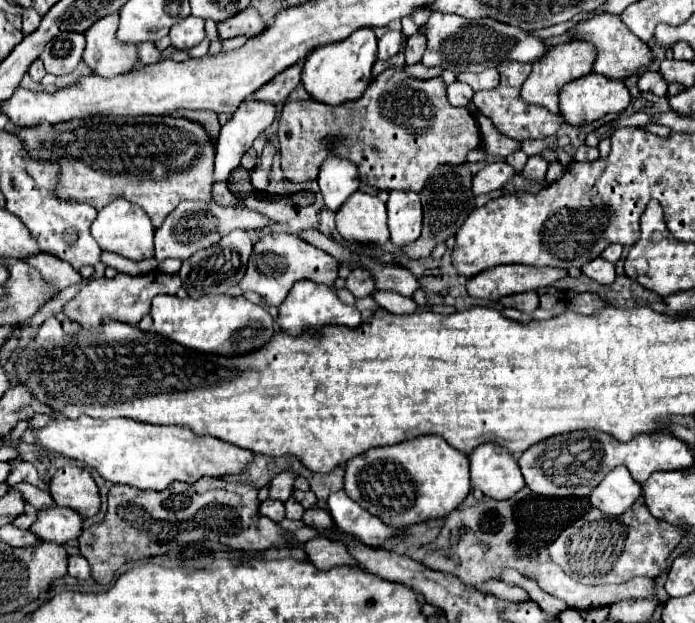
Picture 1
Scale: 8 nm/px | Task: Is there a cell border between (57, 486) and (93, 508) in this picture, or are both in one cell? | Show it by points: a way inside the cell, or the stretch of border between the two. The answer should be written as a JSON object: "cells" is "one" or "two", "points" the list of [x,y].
{"cells":"one","points":[[76,497]]}

